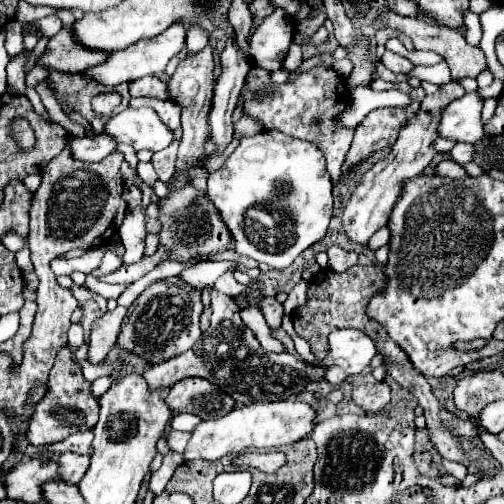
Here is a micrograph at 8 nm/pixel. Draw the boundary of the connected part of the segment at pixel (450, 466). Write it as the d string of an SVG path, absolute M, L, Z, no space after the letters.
M443 459L442 465L448 474L458 480L463 480L467 475L467 469L462 464Z

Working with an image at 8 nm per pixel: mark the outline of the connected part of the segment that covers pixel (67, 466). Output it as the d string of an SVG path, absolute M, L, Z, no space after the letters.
M68 451L68 453L58 455L58 463L62 467L62 479L66 483L78 485L90 467L90 455L78 455L78 453Z

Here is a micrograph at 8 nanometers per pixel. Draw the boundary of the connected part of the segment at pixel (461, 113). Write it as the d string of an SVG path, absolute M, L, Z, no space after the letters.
M478 91L466 93L462 99L450 103L440 119L440 137L466 141L472 145L482 141L485 136L481 123L482 107L484 97L480 97Z

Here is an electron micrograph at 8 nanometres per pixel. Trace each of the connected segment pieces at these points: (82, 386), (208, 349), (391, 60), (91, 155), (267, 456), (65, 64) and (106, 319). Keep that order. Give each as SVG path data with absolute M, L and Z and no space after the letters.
M66 347L60 349L56 355L56 363L50 371L48 393L36 405L36 411L32 415L32 421L28 427L28 443L38 445L38 447L50 445L50 443L70 437L72 433L94 429L94 425L98 421L98 397L92 395L90 385L92 383L84 379L80 367L72 359L70 349L66 349Z
M216 289L212 295L212 317L208 331L202 333L198 343L190 347L190 351L176 355L164 363L150 365L144 373L144 379L150 387L172 387L178 379L186 377L202 377L210 383L216 383L230 397L236 399L238 405L250 405L258 401L280 401L290 399L290 395L300 393L306 385L314 381L324 381L324 367L320 363L308 363L292 353L270 353L264 351L254 333L242 323L240 307L236 301Z
M386 51L386 53L384 53L382 63L396 74L408 74L414 68L412 62L408 61L406 57L400 57L400 55L396 55L396 53L393 53L392 51Z
M100 133L94 137L82 137L82 139L72 141L72 155L76 159L82 159L88 163L106 159L114 149L116 149L116 141L108 133Z
M252 453L252 455L242 455L242 459L236 463L244 465L244 467L256 467L260 471L272 473L278 467L282 467L286 463L286 459L282 453Z
M64 27L58 35L48 41L46 53L38 59L38 63L48 65L56 71L86 71L88 67L96 67L108 59L108 51L94 51L80 45L70 27Z
M118 307L93 321L90 333L90 355L88 355L88 359L94 365L100 363L112 349L121 331L121 324L126 313L127 308Z

